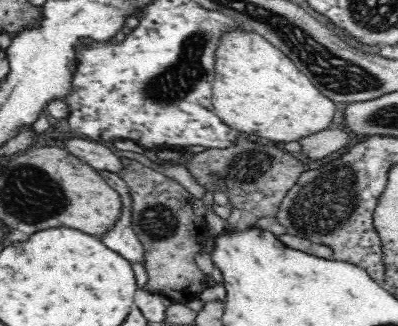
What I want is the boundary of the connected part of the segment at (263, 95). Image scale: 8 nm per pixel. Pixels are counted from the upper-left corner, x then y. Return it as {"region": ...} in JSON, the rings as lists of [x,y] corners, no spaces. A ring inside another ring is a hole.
{"region":[[[231,28],[219,40],[215,62],[213,112],[231,130],[283,146],[333,126],[335,102],[319,92],[293,60],[265,40],[265,36],[253,30]]]}

